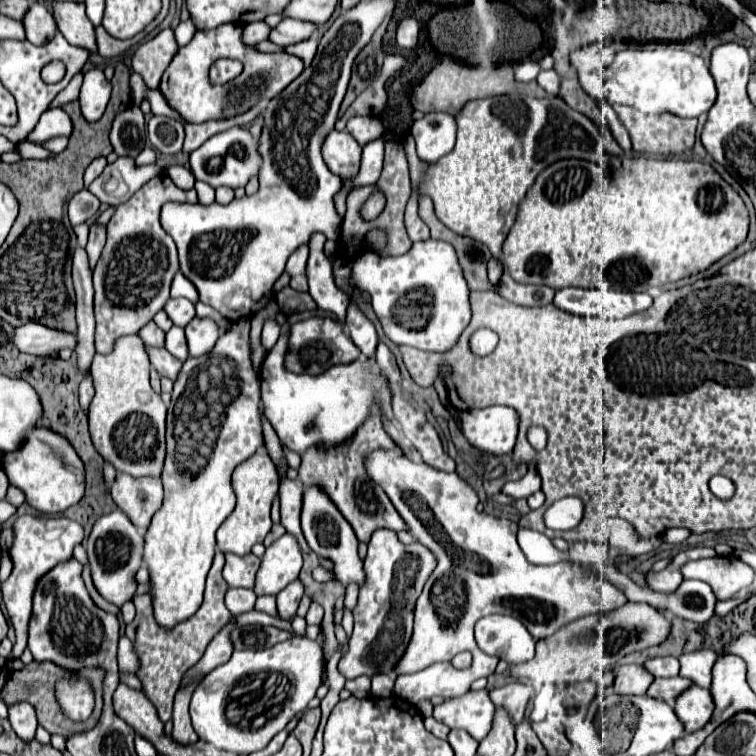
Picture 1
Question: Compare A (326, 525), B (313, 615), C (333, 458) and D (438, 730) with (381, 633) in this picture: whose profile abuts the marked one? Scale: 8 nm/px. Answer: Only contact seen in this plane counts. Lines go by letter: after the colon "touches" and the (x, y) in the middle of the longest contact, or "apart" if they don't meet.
A: touches (363, 573)
B: apart
C: touches (381, 529)
D: apart

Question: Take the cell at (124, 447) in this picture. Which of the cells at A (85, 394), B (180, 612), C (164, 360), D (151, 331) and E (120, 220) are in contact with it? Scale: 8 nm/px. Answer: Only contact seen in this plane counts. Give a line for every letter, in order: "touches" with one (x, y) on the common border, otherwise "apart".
A: touches (93, 392)
B: touches (165, 442)
C: touches (147, 356)
D: touches (139, 338)
E: touches (114, 341)

